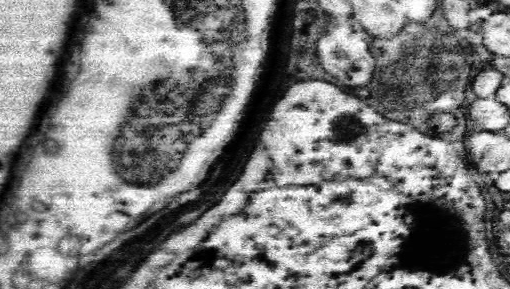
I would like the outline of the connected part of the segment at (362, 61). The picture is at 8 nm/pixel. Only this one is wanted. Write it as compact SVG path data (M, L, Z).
M333 27L317 45L319 61L333 77L333 83L337 87L345 89L361 89L369 87L369 83L375 77L375 59L369 51L369 47L353 37L351 33L345 33L347 29Z

